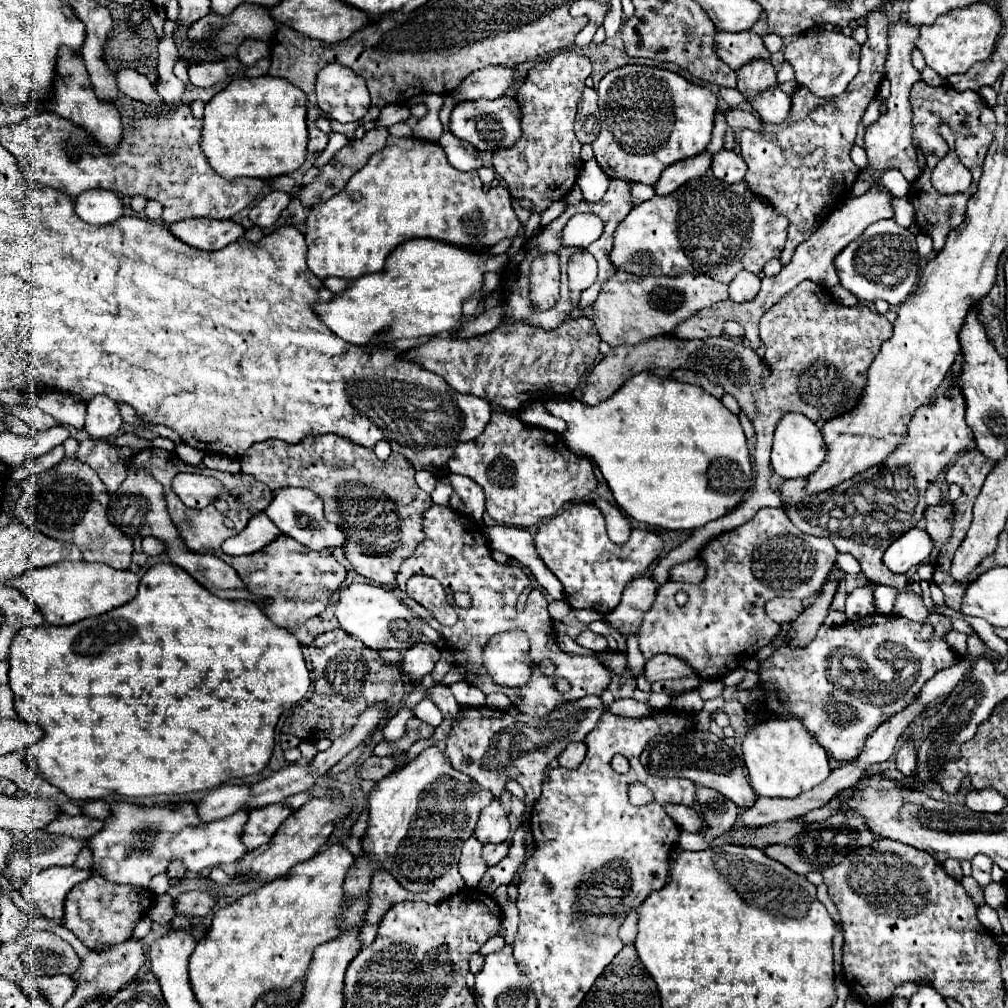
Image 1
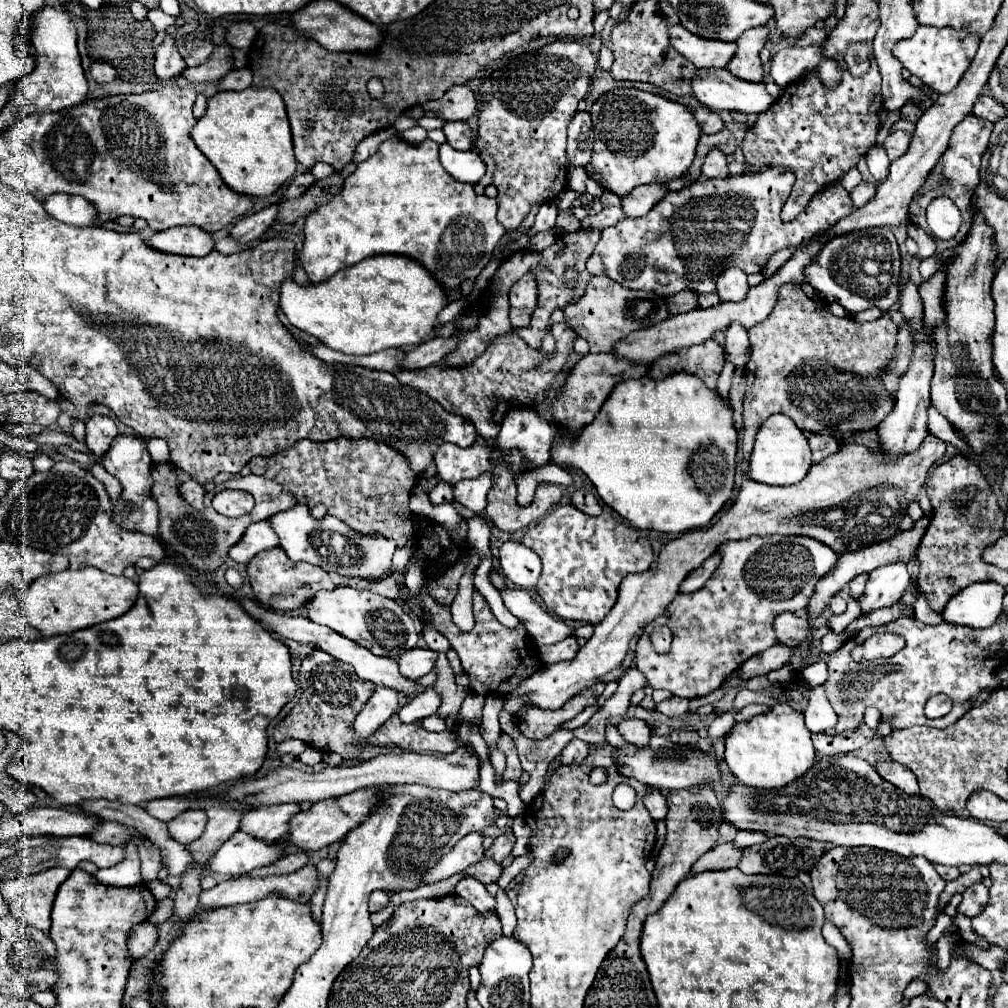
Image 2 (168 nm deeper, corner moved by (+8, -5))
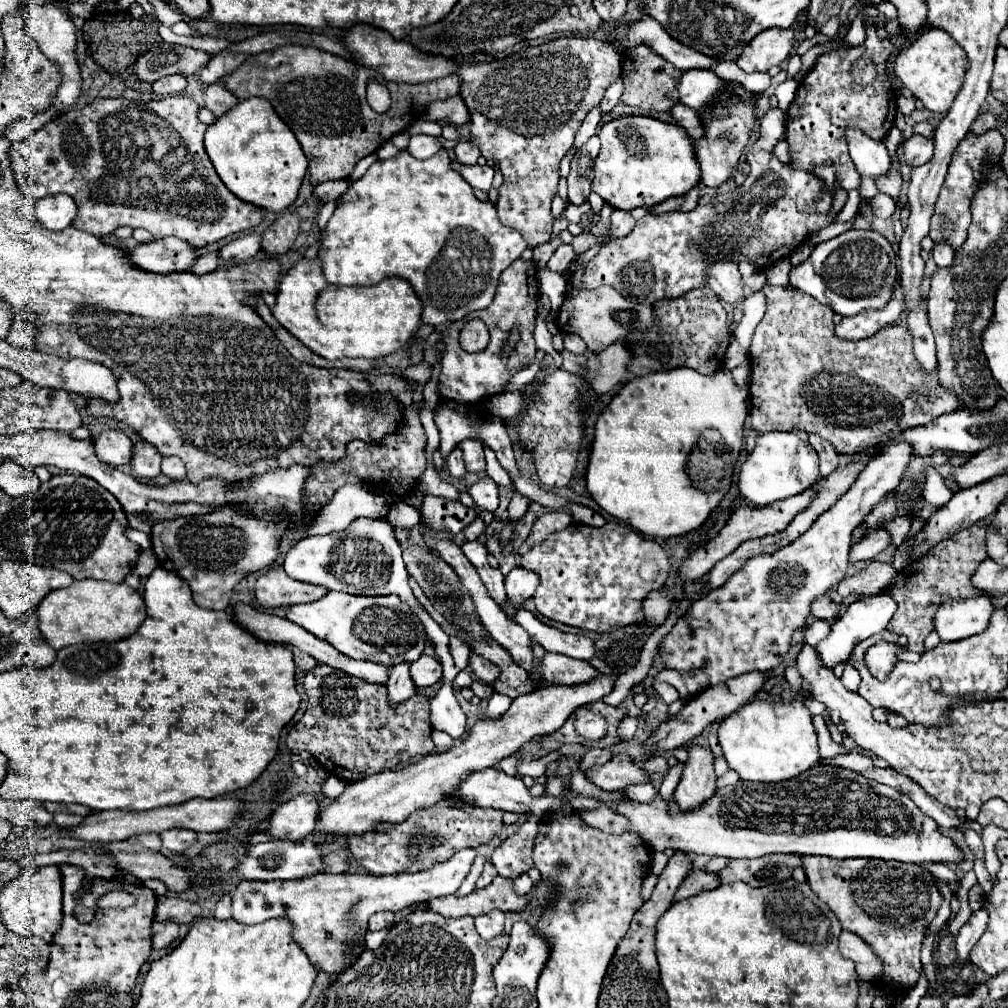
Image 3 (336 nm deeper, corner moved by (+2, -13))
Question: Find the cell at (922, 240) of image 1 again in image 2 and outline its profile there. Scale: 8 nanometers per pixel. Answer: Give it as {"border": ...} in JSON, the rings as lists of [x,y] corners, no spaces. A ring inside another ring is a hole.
{"border":[[[907,226],[907,234],[909,234],[909,238],[913,238],[913,240],[917,242],[917,246],[919,246],[917,256],[919,256],[921,260],[935,254],[937,242],[935,242],[931,236],[927,236],[919,226]]]}

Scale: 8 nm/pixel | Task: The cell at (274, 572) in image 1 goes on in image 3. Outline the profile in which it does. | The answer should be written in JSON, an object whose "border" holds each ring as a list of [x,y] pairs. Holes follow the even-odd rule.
{"border":[[[273,562],[255,584],[255,598],[263,608],[287,608],[301,602],[315,602],[325,594],[325,586],[305,584],[289,578],[279,562]]]}

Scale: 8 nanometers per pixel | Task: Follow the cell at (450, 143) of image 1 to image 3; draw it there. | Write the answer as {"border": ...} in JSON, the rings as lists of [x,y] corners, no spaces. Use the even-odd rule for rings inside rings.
{"border":[[[451,160],[451,168],[453,168],[455,172],[459,172],[473,188],[485,190],[485,192],[491,190],[495,170],[493,170],[489,164],[485,164],[485,166],[481,166],[481,164],[467,166],[467,164],[461,164],[459,160]]]}

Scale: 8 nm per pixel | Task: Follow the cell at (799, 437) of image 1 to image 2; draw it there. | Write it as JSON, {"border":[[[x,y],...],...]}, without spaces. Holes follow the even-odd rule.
{"border":[[[775,414],[767,418],[757,432],[755,446],[749,458],[747,476],[759,484],[789,486],[789,484],[797,484],[799,480],[803,480],[809,468],[811,468],[811,448],[803,430],[799,430],[797,424],[783,414]]]}

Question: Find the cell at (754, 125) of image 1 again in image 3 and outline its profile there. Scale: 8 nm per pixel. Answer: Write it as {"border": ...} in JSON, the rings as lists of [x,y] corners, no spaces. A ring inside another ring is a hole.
{"border":[[[677,104],[671,108],[671,114],[677,118],[679,126],[683,126],[693,140],[699,140],[705,136],[705,126],[693,108],[689,108],[685,104]]]}

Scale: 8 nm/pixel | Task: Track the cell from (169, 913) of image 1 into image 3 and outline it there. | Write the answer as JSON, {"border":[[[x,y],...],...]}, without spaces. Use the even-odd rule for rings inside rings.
{"border":[[[161,896],[157,900],[155,922],[173,920],[177,924],[189,924],[197,916],[201,916],[201,908],[195,902],[179,900],[179,898],[169,898],[169,896]]]}

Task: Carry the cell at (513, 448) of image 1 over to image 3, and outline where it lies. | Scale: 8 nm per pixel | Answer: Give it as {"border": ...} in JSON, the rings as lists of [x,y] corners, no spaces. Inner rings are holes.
{"border":[[[455,448],[449,456],[447,456],[447,470],[453,478],[463,478],[465,476],[465,464],[463,464],[463,456],[461,456],[461,450]]]}

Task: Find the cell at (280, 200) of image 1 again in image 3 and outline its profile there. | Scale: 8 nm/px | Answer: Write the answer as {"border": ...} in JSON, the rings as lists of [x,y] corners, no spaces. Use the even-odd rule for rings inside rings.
{"border":[[[247,234],[241,238],[231,240],[229,244],[225,244],[221,248],[221,258],[225,262],[247,262],[251,258],[255,258],[255,254],[261,252],[261,234]]]}

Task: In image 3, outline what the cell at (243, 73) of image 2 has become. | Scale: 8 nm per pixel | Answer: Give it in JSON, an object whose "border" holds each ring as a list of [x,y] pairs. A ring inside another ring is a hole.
{"border":[[[217,82],[217,84],[211,84],[209,88],[207,88],[207,92],[203,94],[203,100],[205,100],[205,106],[219,118],[221,114],[225,114],[227,110],[231,110],[239,100],[237,98],[233,98],[233,94],[231,94],[231,90],[225,86],[225,84],[221,84],[221,82]]]}

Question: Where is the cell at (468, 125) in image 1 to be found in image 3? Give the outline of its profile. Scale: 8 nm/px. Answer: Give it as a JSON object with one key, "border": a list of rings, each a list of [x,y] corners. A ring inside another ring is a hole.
{"border":[[[465,140],[457,142],[455,154],[457,154],[457,160],[459,160],[459,162],[465,162],[465,164],[475,164],[477,158],[481,156],[479,148],[477,148],[475,144],[471,144],[471,142],[465,142]]]}

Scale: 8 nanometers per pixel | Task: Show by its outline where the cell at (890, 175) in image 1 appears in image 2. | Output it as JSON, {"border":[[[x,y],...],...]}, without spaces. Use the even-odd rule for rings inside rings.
{"border":[[[873,146],[869,148],[869,152],[865,154],[865,160],[867,160],[867,166],[869,166],[869,172],[871,176],[877,180],[877,182],[883,182],[887,176],[889,176],[889,156],[887,152],[883,150],[883,146]]]}

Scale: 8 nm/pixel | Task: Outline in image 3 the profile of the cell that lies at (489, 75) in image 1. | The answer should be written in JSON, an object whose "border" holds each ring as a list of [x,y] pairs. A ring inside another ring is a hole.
{"border":[[[461,96],[449,98],[445,102],[433,102],[425,116],[427,120],[435,120],[435,122],[443,122],[443,124],[453,124],[453,126],[463,126],[469,122],[469,110],[465,106],[465,100]]]}

